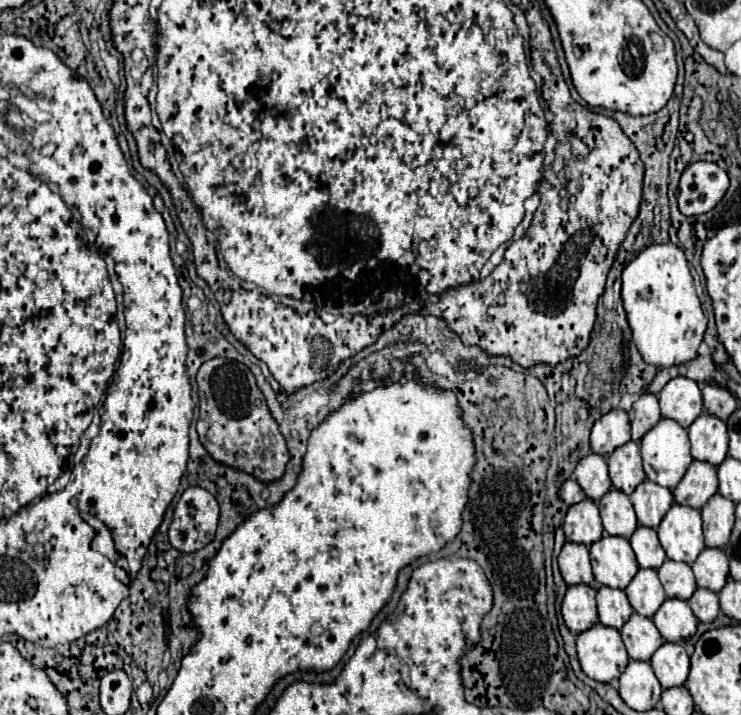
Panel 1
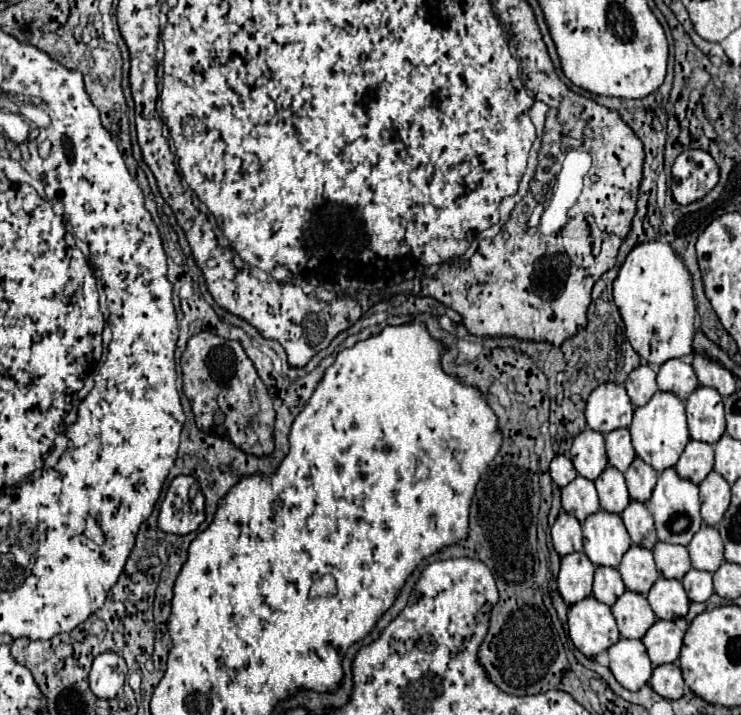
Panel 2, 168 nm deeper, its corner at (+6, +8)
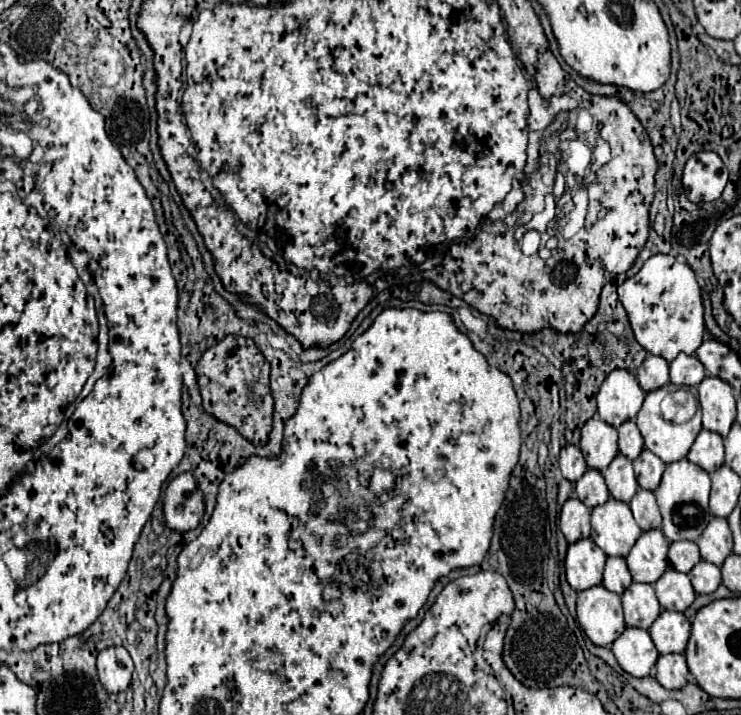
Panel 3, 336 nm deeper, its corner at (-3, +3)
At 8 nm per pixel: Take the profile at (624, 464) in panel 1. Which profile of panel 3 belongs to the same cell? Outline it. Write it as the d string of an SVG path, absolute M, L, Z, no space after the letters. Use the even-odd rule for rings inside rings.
M626 421L624 425L620 425L620 429L618 429L618 447L620 447L620 453L630 461L634 461L642 453L644 443L642 443L640 431L638 431L634 421Z

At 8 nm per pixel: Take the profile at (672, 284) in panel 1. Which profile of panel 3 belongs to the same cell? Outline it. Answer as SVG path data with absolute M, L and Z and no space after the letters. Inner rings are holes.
M652 255L634 277L618 285L618 297L628 313L636 341L648 353L664 357L668 363L672 363L678 353L694 355L704 343L706 327L702 317L704 305L700 285L692 267L684 261L678 261L674 255Z

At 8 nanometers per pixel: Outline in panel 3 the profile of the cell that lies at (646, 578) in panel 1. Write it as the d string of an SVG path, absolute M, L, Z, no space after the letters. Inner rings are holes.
M660 529L642 533L626 557L626 565L636 583L656 583L668 569L668 541Z

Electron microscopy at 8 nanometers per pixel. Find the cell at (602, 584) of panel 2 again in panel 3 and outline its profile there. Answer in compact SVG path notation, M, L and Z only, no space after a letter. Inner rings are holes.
M610 557L606 561L606 569L604 569L604 587L612 593L622 595L632 583L632 577L628 573L626 561L622 557Z

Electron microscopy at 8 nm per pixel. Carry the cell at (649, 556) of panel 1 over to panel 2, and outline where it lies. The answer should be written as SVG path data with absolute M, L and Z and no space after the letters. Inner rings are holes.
M631 500L629 506L623 510L621 518L623 518L625 528L627 528L627 532L635 544L645 546L645 548L655 546L657 534L655 534L655 526L653 526L653 516L645 504Z

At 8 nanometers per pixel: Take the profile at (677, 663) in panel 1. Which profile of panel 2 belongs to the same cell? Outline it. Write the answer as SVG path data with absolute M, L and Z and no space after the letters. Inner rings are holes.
M657 620L643 636L643 644L649 652L653 666L675 662L679 658L681 642L683 632L675 626L675 622L669 620Z

